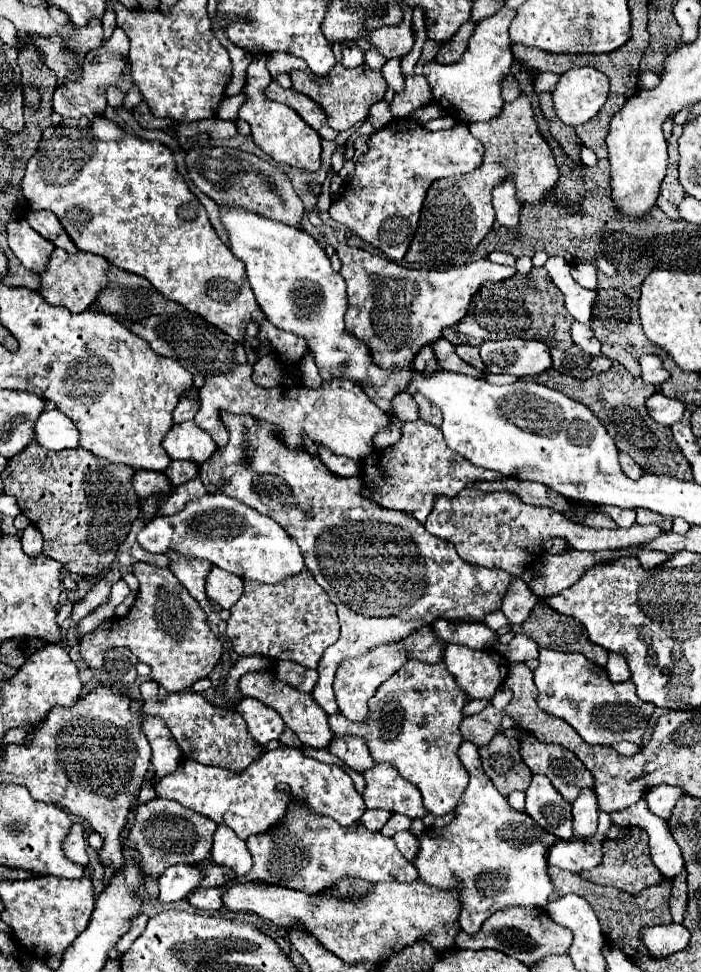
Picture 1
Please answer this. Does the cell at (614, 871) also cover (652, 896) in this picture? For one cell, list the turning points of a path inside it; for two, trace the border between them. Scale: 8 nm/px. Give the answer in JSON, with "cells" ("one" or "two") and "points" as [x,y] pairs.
{"cells":"two","points":[[578,873],[583,879],[591,880],[599,885],[611,886],[633,895],[638,895],[647,887],[658,885],[664,878]]}

